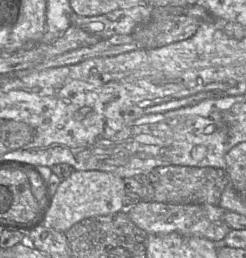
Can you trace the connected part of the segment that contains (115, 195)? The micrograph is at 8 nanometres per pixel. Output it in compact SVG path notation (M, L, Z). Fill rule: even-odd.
M74 170L62 179L44 219L44 226L65 233L75 223L93 216L108 215L125 210L123 202L123 178L105 171Z

